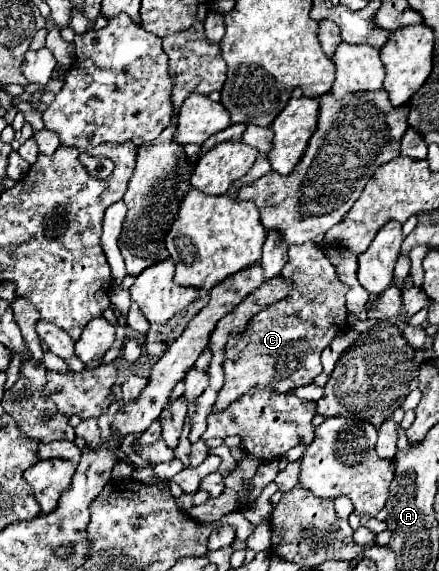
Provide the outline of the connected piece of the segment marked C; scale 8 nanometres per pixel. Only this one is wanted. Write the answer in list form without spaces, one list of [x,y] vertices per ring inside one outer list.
[[[312,242],[290,246],[290,260],[282,270],[282,276],[292,282],[290,294],[258,312],[248,322],[244,334],[228,340],[224,362],[226,382],[218,394],[214,412],[224,410],[250,388],[288,392],[296,386],[312,384],[322,372],[320,354],[346,324],[346,286],[338,282],[336,268],[312,246]]]

